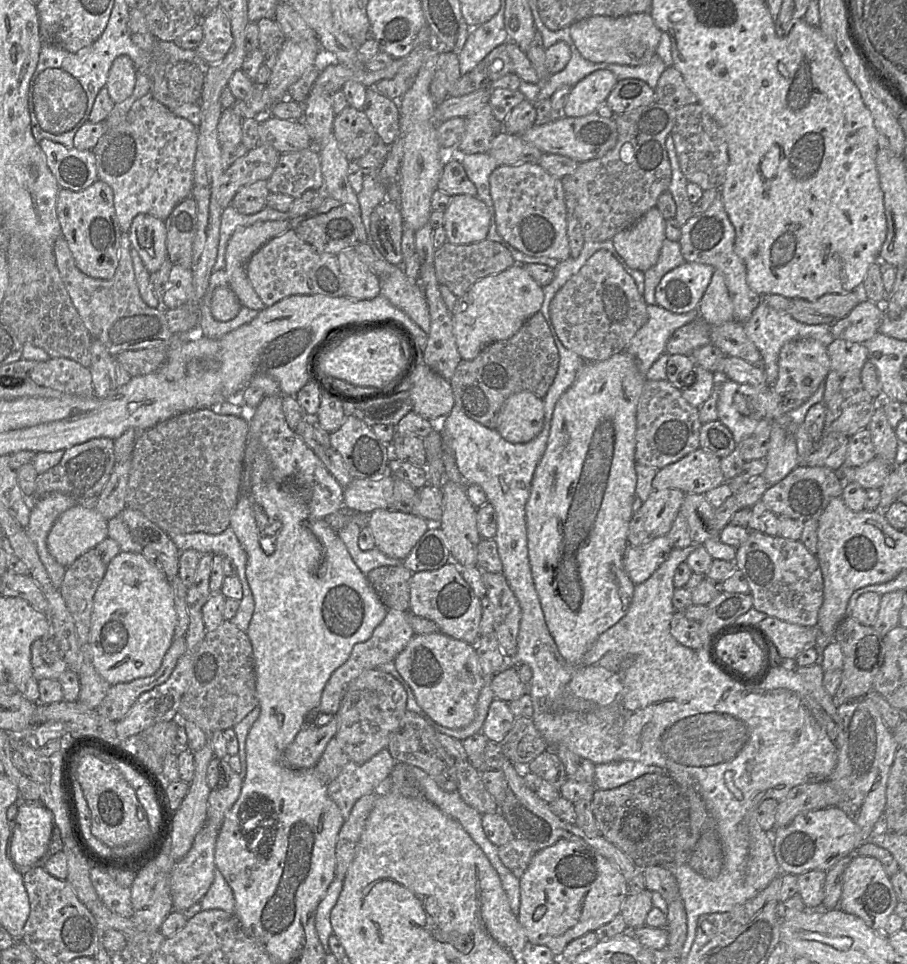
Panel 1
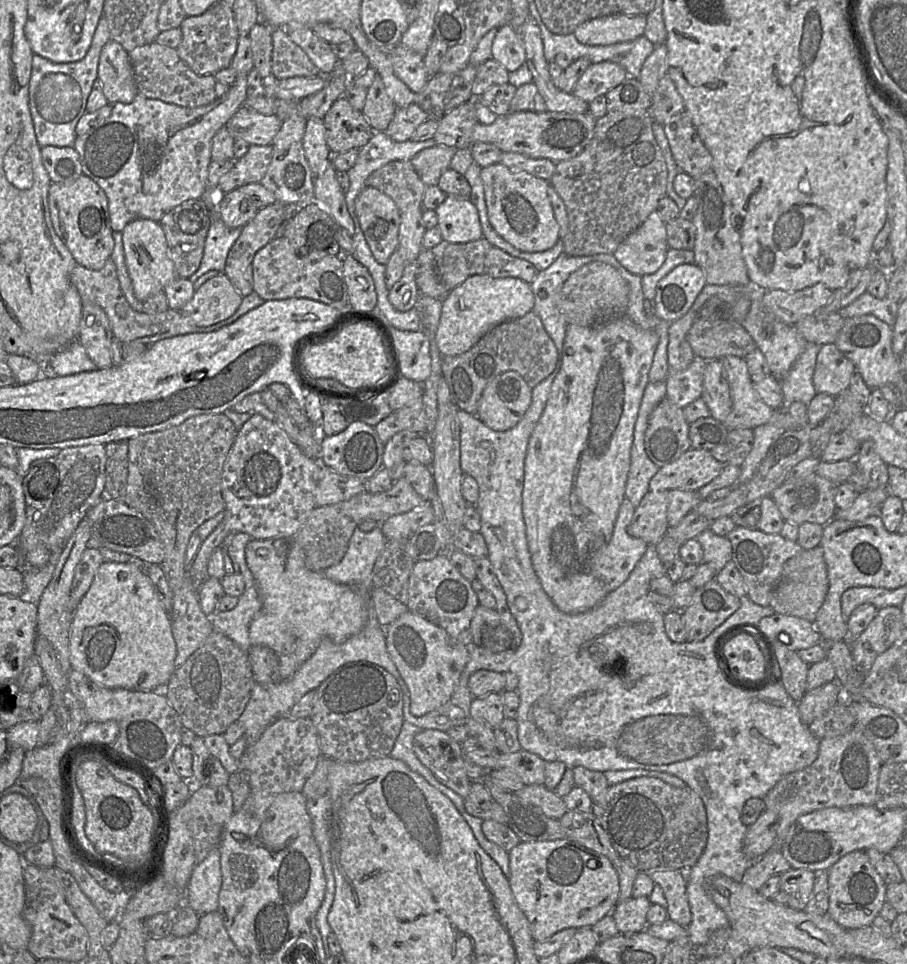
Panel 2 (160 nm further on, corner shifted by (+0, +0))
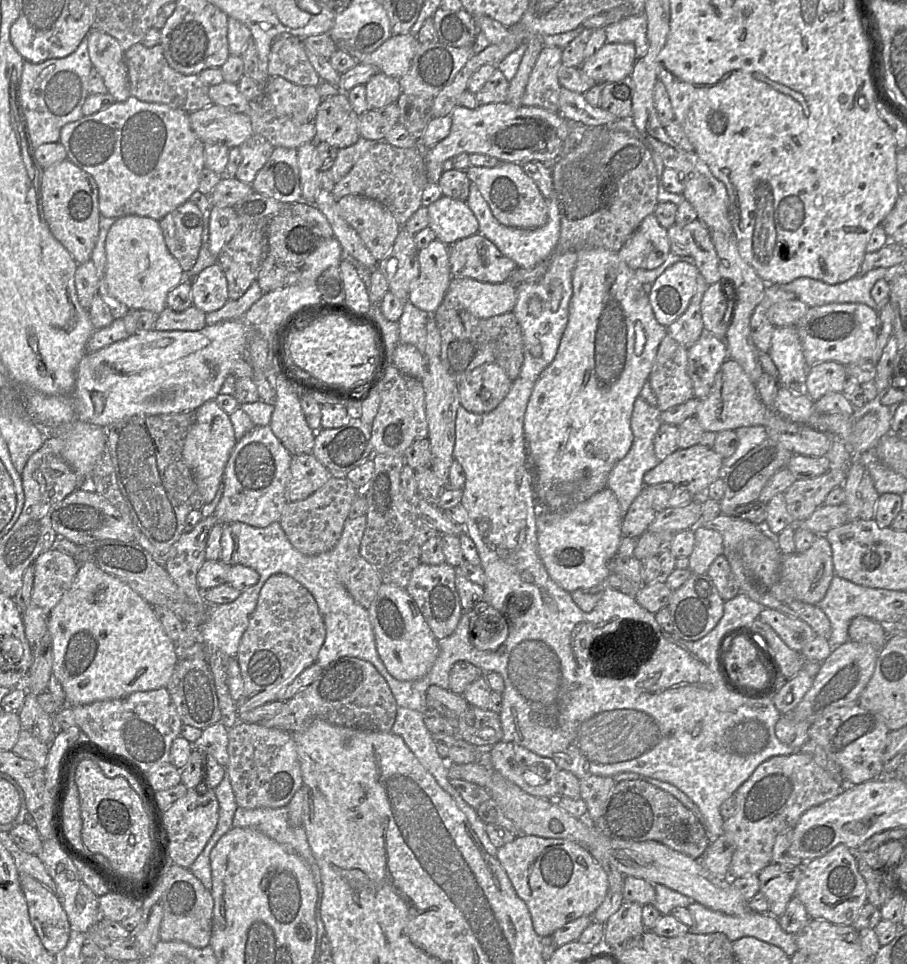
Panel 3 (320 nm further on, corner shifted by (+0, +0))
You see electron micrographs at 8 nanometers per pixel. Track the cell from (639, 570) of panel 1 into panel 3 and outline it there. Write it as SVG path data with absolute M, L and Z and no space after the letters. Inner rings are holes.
M609 488L566 510L540 510L536 520L538 552L552 580L569 593L602 582L611 574L610 562L623 541L622 521L618 500Z

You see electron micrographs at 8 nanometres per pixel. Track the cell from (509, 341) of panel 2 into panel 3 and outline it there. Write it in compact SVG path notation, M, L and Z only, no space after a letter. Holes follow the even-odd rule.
M462 310L444 323L436 323L441 335L440 360L457 384L475 368L488 363L500 366L511 381L520 373L524 359L521 327L512 312L482 319Z

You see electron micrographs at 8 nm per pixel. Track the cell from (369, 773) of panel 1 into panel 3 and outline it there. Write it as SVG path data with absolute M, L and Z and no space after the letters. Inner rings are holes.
M238 807L234 813L232 827L253 828L255 830L262 832L269 838L284 845L287 849L290 849L291 851L293 851L307 865L307 867L310 869L313 875L313 878L317 887L318 898L317 898L317 903L316 903L316 924L317 924L317 927L319 927L319 933L317 935L316 944L318 944L318 942L321 942L322 937L324 937L324 935L326 934L325 926L321 917L321 902L322 902L322 897L323 897L323 885L321 881L320 869L316 862L316 859L314 858L312 854L304 828L293 826L289 822L288 810L286 807L254 808L254 809Z

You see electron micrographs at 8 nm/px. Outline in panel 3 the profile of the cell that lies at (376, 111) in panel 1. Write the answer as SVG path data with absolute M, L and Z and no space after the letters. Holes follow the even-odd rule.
M376 71L366 82L368 109L377 109L396 102L402 94L399 79Z

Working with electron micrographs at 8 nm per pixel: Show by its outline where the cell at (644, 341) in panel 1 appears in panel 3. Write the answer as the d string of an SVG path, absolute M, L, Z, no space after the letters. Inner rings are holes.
M638 397L634 403L631 415L630 427L633 434L633 442L628 453L612 468L607 479L607 487L616 496L623 518L634 499L644 489L644 475L659 464L654 453L653 440L661 426L661 411L656 406L651 406L644 399Z

